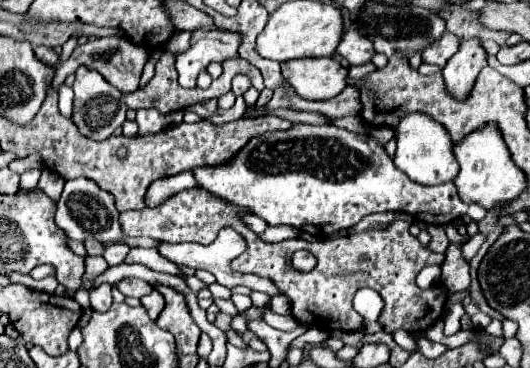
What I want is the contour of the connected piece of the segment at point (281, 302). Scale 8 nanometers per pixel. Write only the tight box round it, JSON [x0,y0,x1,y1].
[269,295,291,315]

